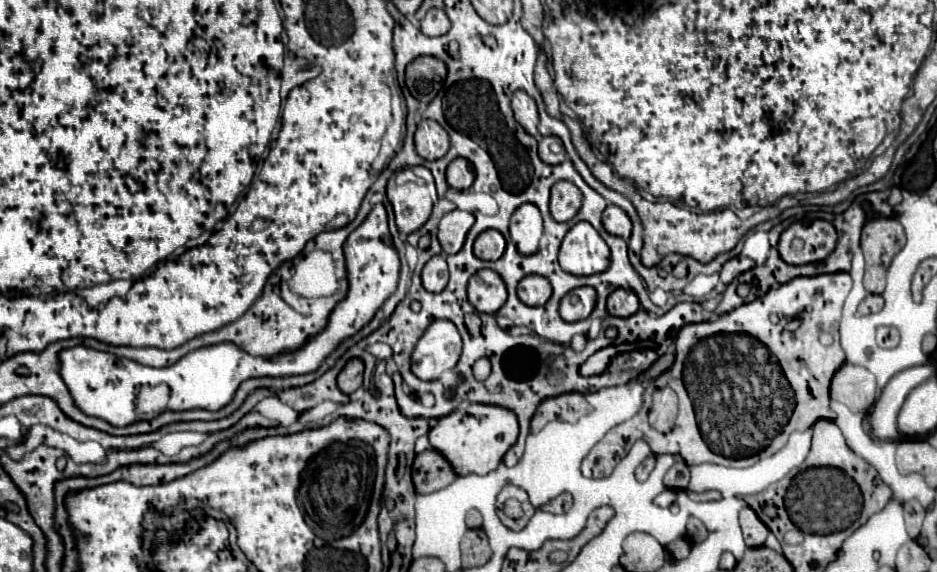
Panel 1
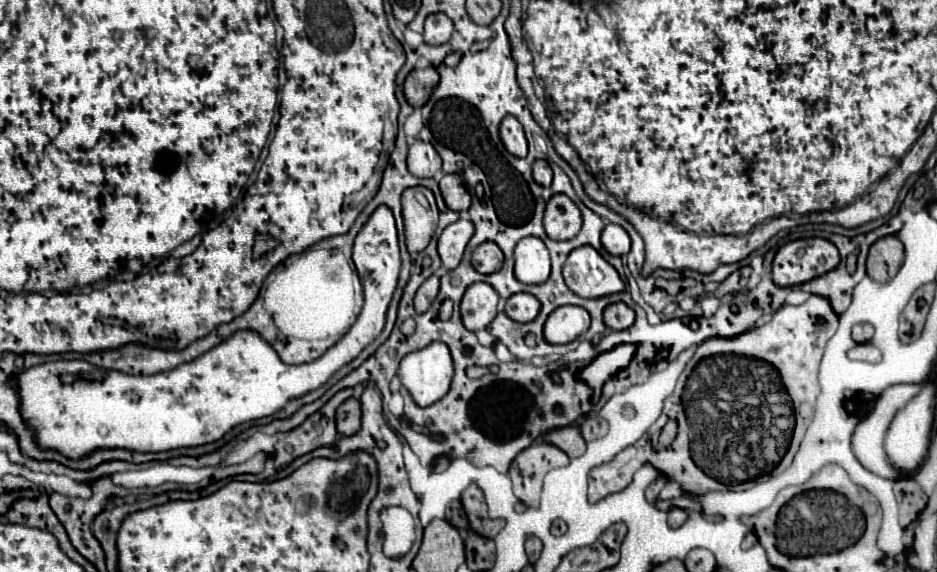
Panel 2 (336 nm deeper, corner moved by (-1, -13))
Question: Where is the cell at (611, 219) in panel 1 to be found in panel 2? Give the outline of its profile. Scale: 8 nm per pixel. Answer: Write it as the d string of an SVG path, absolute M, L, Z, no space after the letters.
M607 223L607 227L603 229L601 233L601 243L603 247L611 253L611 255L625 255L629 253L629 245L631 245L631 239L627 235L627 231L621 227L621 225L613 225L613 223Z

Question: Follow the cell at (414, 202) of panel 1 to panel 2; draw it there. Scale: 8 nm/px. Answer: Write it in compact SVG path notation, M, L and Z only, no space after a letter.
M405 189L403 193L403 219L405 219L405 243L409 253L423 251L435 229L433 229L433 209L427 201L419 199L421 189Z

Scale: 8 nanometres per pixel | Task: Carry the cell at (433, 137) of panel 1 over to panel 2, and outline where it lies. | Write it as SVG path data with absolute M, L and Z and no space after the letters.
M417 139L409 147L407 167L409 167L411 175L415 175L415 177L433 177L435 171L441 169L441 157L437 155L437 151L433 149L431 143Z

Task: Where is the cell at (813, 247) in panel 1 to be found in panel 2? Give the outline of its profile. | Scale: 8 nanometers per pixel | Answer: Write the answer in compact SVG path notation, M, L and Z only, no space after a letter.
M819 237L791 241L773 259L773 283L779 287L801 285L833 271L837 265L839 251L831 241Z

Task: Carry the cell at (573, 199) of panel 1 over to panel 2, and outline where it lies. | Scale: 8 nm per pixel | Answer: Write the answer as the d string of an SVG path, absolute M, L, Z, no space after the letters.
M553 195L547 203L543 225L549 239L573 239L581 229L581 211L567 195Z

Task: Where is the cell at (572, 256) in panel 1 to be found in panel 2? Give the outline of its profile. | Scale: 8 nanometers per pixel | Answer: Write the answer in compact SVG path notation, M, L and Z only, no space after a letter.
M577 247L563 265L567 287L579 297L603 297L625 289L619 273L593 247Z

